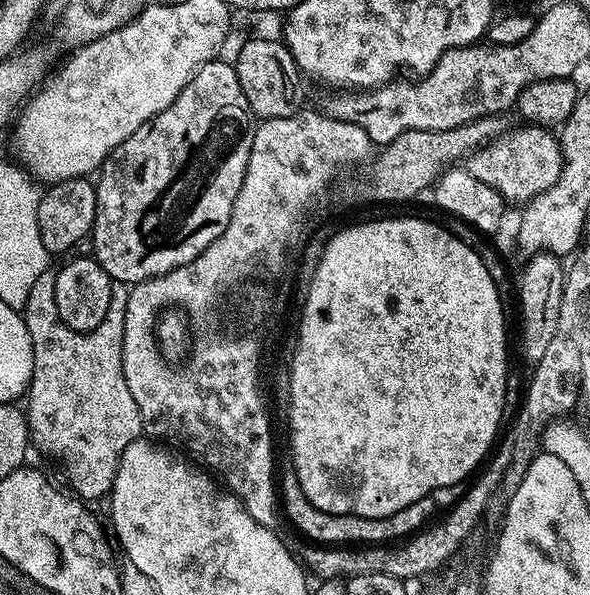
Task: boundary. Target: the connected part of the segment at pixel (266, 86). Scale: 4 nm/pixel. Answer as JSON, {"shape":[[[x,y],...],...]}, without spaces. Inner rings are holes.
{"shape":[[[281,39],[244,41],[238,52],[238,60],[235,59],[233,65],[240,78],[240,90],[244,90],[244,98],[248,98],[250,111],[259,121],[288,118],[303,111],[304,76],[298,71],[297,62]]]}

